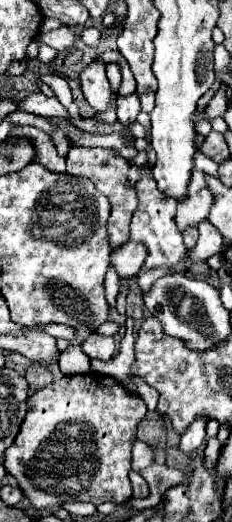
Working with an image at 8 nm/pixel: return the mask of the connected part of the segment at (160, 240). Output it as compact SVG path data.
M151 162L143 164L143 172L141 172L141 176L135 184L139 206L137 206L137 210L133 214L133 220L131 220L131 240L145 242L145 246L149 248L149 256L145 260L143 270L153 268L153 266L177 264L187 254L181 232L175 224L175 206L177 206L177 202L161 202L161 194L157 194L157 184L153 182L151 176L147 176L147 168L151 168L151 166L153 166Z

